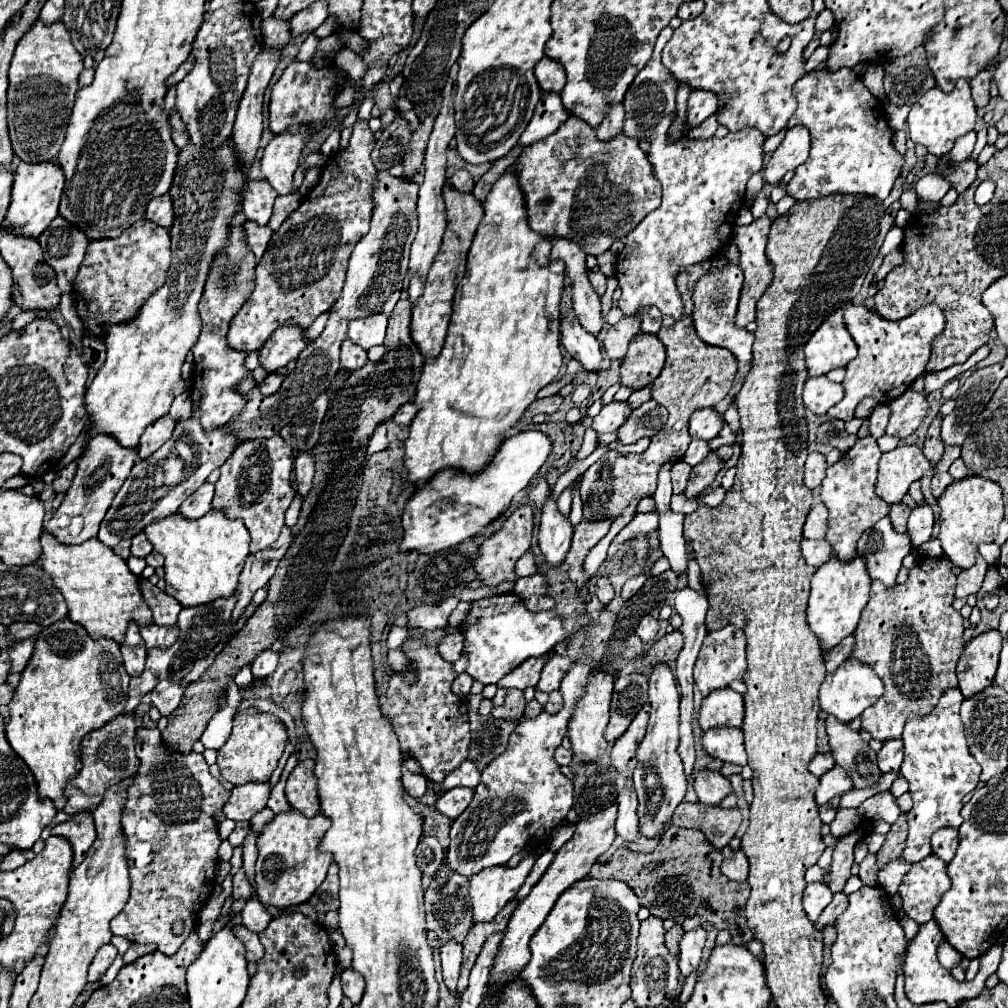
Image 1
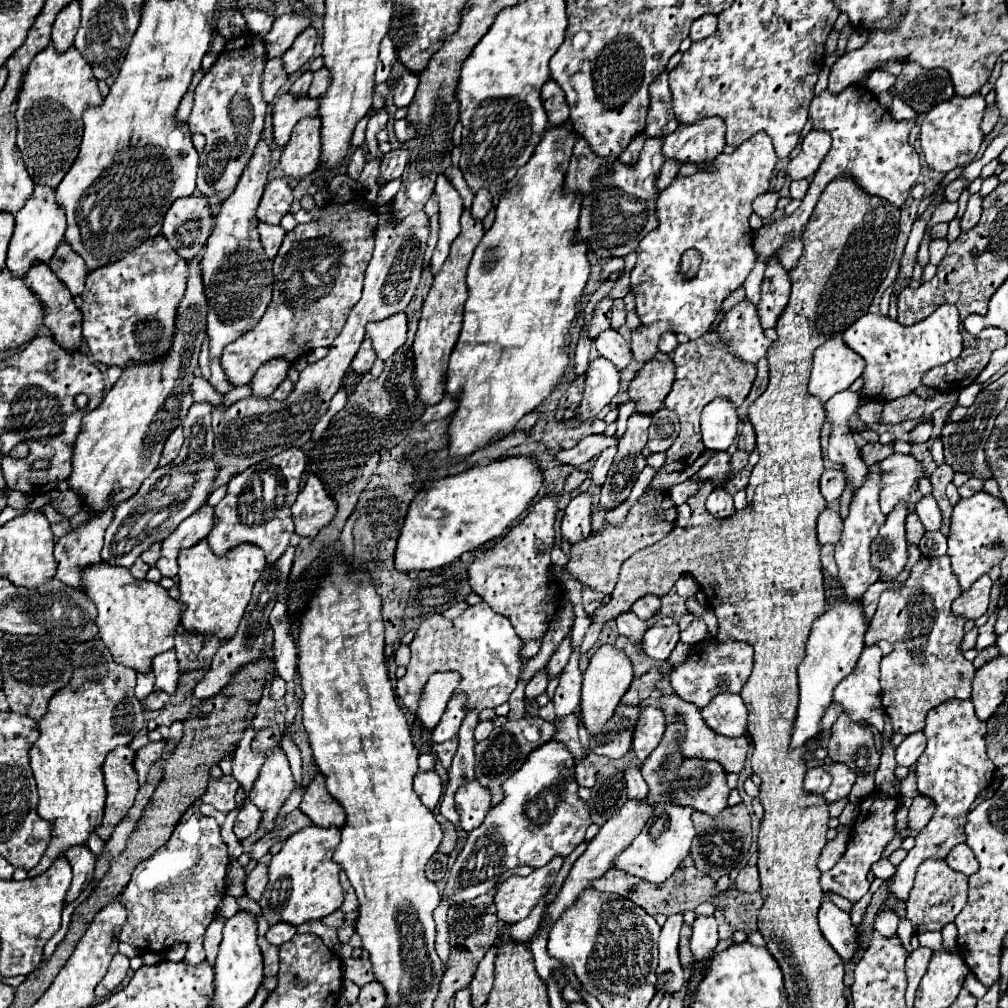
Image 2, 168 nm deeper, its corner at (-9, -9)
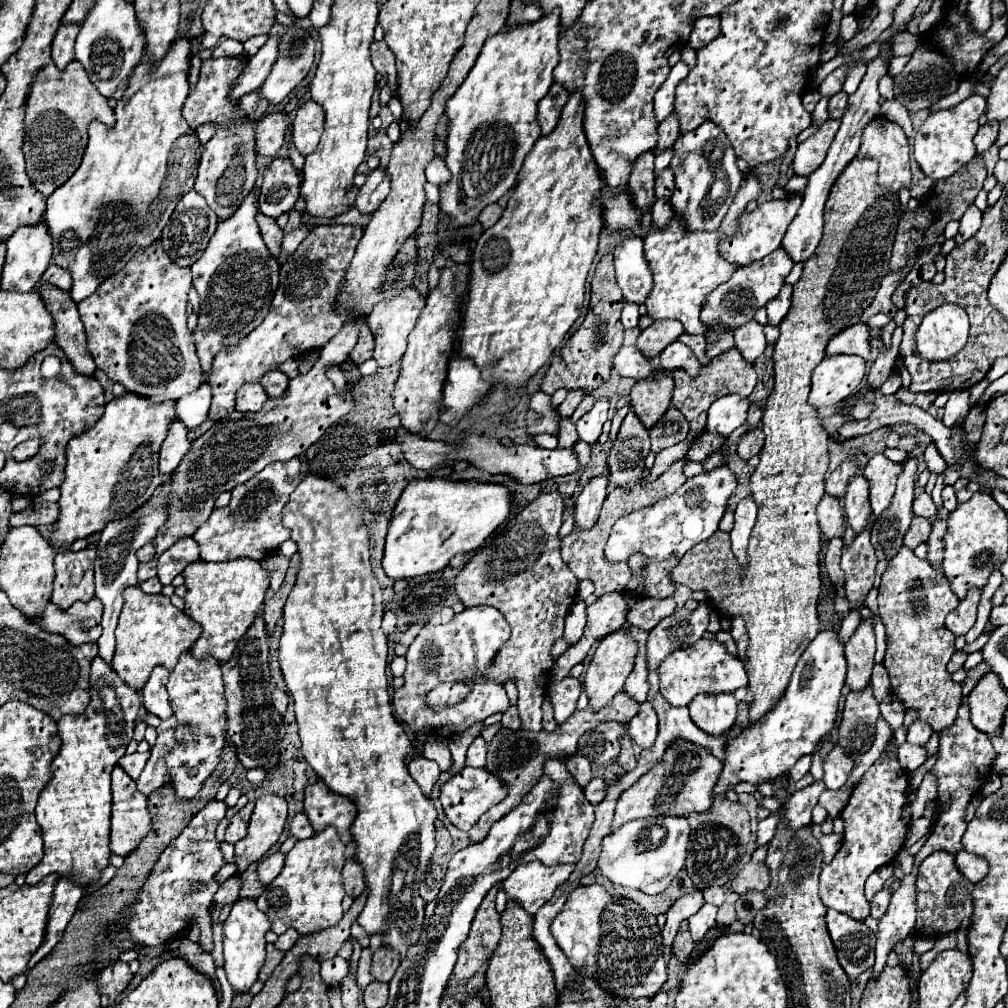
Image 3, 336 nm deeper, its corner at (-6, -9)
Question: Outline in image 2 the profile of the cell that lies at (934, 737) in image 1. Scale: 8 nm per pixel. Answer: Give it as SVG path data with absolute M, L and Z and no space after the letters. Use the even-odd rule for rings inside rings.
M948 700L936 708L932 708L928 714L926 714L926 728L924 728L924 736L928 740L926 744L926 750L922 752L922 756L918 758L916 762L916 784L918 784L918 792L922 796L928 796L934 800L936 804L936 810L934 810L934 816L930 818L930 822L916 834L916 844L914 848L908 852L908 856L900 862L898 866L898 872L896 876L892 878L890 882L890 892L898 898L898 900L906 900L908 898L908 892L912 890L912 884L914 884L914 876L916 876L916 868L928 860L928 858L934 858L934 860L944 860L948 856L948 852L960 844L960 842L966 842L966 832L964 832L964 824L966 824L966 816L970 812L970 806L972 802L976 800L976 796L986 790L992 782L992 776L994 776L994 764L988 760L986 756L986 742L984 742L984 722L974 714L974 706L972 706L972 700Z

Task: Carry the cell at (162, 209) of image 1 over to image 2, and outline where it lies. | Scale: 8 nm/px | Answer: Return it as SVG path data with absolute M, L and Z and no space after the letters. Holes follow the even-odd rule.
M186 196L176 200L164 216L162 234L172 248L184 258L198 256L214 228L212 210L200 196Z

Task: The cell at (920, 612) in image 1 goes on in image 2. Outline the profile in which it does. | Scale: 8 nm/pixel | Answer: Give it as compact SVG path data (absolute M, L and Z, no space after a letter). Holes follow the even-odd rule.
M940 556L940 558L922 558L912 570L910 578L904 582L904 588L900 592L884 590L876 608L876 614L870 620L866 638L884 638L892 644L892 652L882 658L882 704L884 712L892 724L894 734L912 734L918 730L924 730L924 716L930 708L936 704L942 704L944 700L950 698L970 698L970 682L974 676L974 666L970 660L962 656L960 644L964 638L964 626L966 618L956 616L952 612L952 600L962 594L960 582L954 576L950 568L950 558Z

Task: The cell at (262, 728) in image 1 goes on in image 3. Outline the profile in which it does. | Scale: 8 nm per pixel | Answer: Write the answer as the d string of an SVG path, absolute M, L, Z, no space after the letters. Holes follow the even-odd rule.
M265 794L257 800L255 812L249 822L249 832L235 844L237 872L245 872L249 864L259 862L281 838L287 824L285 798Z

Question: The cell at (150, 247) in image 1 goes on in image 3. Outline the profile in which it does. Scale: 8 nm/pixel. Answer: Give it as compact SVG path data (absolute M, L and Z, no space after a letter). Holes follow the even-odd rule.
M159 240L157 244L151 244L149 248L137 252L121 272L105 280L105 284L101 284L101 288L97 288L93 296L85 298L79 304L81 322L87 332L87 348L95 358L97 368L101 368L109 376L109 380L123 384L127 392L149 398L155 404L179 400L181 396L195 392L205 378L195 352L191 332L187 328L185 306L189 288L191 288L191 270L177 266L167 256Z

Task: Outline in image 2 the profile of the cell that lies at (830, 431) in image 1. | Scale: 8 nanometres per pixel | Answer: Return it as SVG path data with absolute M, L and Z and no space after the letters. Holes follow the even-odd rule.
M876 442L876 444L864 444L862 448L860 448L860 456L862 456L862 460L864 460L864 464L868 464L868 466L872 466L874 462L878 462L878 460L884 460L888 454L892 454L894 450L892 450L892 444L880 444L880 442Z

